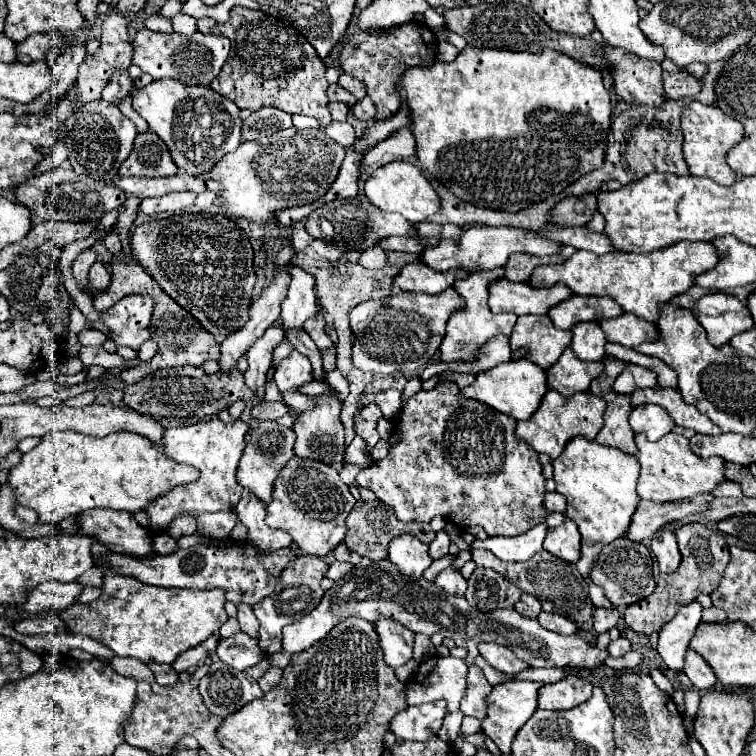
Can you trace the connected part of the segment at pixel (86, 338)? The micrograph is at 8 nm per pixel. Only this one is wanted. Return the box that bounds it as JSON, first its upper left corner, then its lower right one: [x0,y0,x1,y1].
[78,328,106,346]

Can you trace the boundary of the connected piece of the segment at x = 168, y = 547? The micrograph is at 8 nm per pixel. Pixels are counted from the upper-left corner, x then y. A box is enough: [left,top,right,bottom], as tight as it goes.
[152,532,176,554]

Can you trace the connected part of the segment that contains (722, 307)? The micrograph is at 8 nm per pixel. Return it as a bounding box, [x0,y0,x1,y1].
[694,292,754,348]

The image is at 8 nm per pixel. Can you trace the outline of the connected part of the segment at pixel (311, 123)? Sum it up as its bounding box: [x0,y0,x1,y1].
[292,114,320,129]

